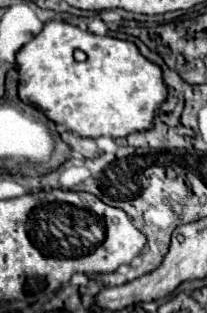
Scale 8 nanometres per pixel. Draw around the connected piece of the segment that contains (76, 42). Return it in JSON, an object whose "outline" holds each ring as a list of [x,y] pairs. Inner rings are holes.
{"outline":[[[52,20],[44,23],[42,31],[18,51],[16,65],[20,73],[20,99],[38,107],[50,121],[62,123],[82,137],[126,137],[134,131],[146,131],[152,127],[156,107],[166,99],[166,85],[162,81],[160,67],[144,59],[134,43],[108,35],[100,37],[64,21]],[[74,49],[82,49],[88,59],[84,63],[74,61]]]}

